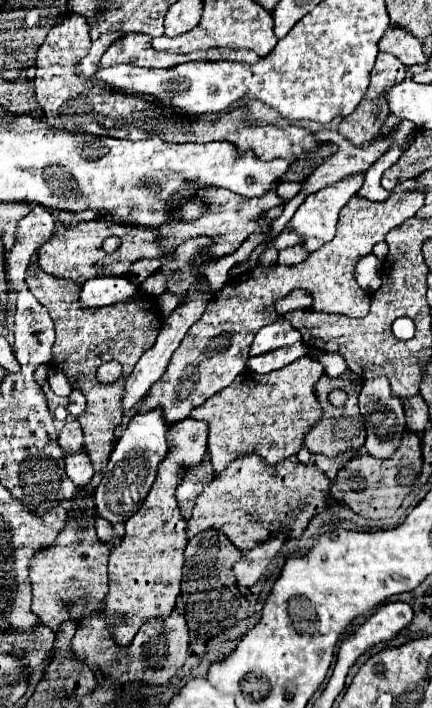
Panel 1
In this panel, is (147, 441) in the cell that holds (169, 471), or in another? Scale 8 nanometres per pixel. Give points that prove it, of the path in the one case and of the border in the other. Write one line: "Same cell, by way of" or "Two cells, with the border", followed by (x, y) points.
Two cells, with the border (125, 523), (140, 510), (146, 496), (148, 496), (154, 485), (157, 469), (167, 454), (169, 425)

